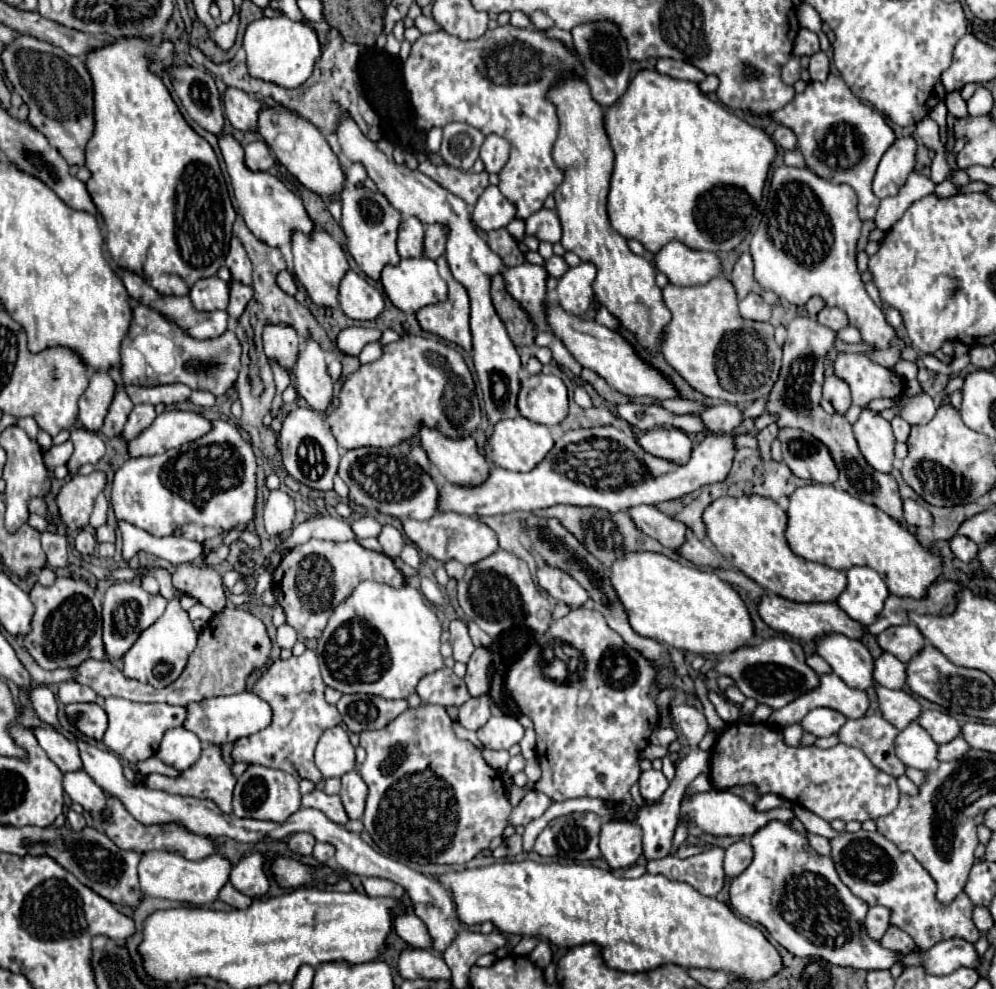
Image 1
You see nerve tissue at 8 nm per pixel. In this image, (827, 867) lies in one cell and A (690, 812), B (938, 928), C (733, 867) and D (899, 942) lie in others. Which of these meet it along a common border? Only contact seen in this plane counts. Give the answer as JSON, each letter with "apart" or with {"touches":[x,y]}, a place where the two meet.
{"A":{"touches":[768,823]},"B":{"touches":[844,883]},"C":{"touches":[752,858]},"D":{"touches":[895,949]}}

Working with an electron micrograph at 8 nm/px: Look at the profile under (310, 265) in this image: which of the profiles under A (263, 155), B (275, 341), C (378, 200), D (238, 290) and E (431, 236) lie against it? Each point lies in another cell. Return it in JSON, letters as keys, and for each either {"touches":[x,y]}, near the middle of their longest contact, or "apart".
{"A":"apart","B":"apart","C":{"touches":[346,250]},"D":"apart","E":"apart"}

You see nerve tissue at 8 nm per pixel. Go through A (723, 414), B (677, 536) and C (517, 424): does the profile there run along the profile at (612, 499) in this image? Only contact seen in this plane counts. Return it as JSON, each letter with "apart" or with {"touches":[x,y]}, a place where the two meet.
{"A":{"touches":[719,433]},"B":{"touches":[639,505]},"C":{"touches":[534,466]}}

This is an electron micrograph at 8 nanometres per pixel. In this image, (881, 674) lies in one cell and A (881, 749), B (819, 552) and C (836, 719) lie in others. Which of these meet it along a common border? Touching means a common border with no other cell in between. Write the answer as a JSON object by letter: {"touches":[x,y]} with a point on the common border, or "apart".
{"A":"apart","B":"apart","C":"apart"}

